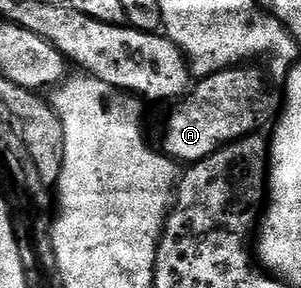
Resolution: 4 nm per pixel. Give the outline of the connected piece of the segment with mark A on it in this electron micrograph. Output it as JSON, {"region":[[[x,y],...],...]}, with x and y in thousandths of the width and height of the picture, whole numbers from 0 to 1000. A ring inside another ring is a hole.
{"region":[[[781,229],[668,267],[631,316],[601,337],[598,358],[578,368],[595,375],[568,382],[565,406],[551,417],[551,462],[538,472],[538,500],[532,497],[535,524],[581,563],[618,556],[621,573],[638,573],[654,556],[691,549],[751,500],[804,486],[814,472],[847,469],[870,451],[857,444],[877,441],[884,427],[894,434],[914,413],[930,361],[927,351],[910,351],[910,333],[884,295],[887,253],[874,240],[870,253],[864,240],[844,233],[857,229]]]}

